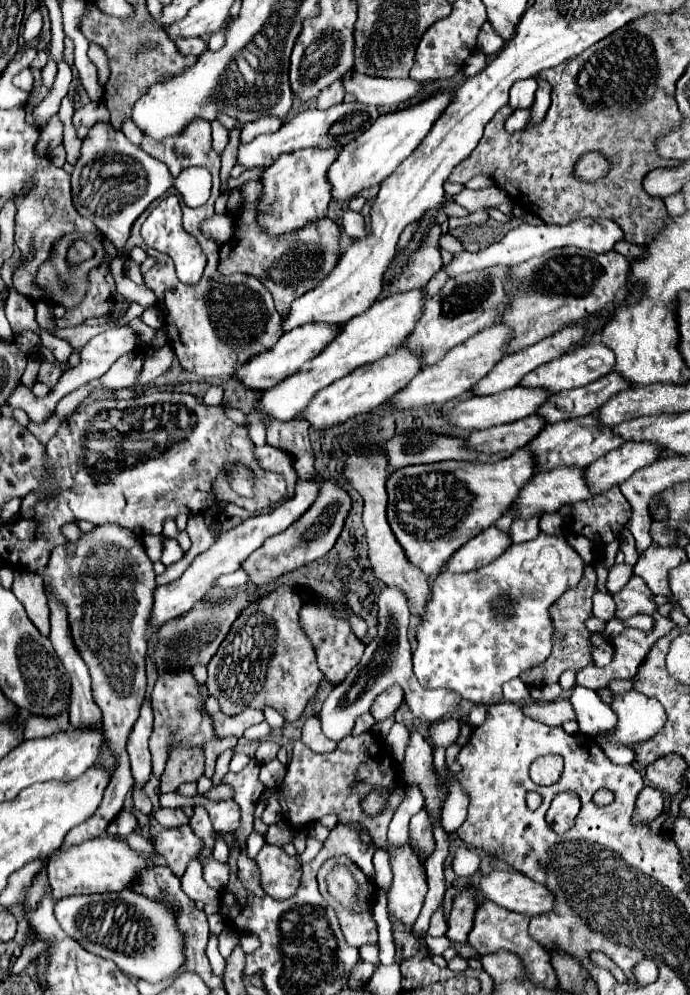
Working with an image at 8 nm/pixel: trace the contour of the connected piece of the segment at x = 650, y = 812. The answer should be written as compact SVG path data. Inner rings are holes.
M643 787L643 791L637 795L637 803L635 803L635 821L639 823L649 823L651 819L655 819L661 809L663 809L663 795L657 787Z

